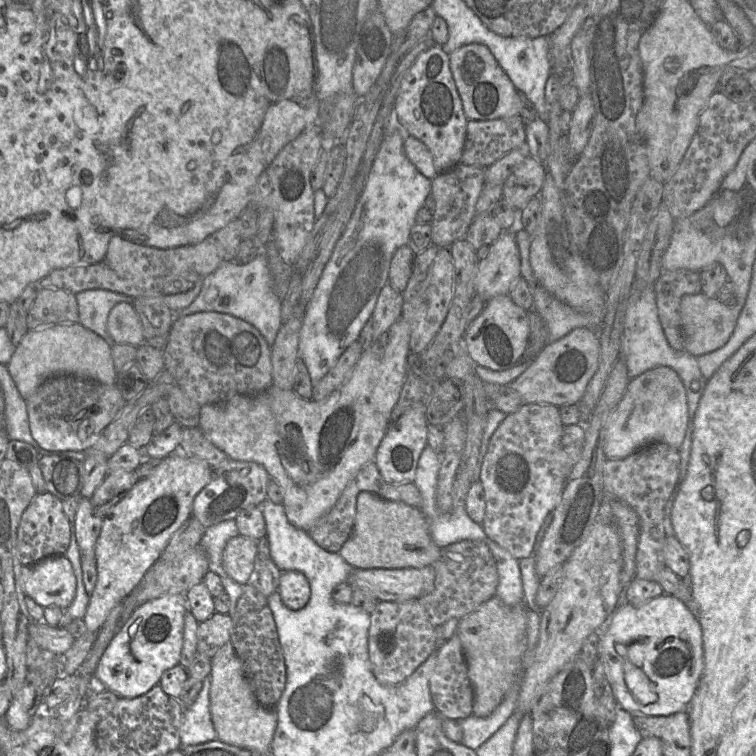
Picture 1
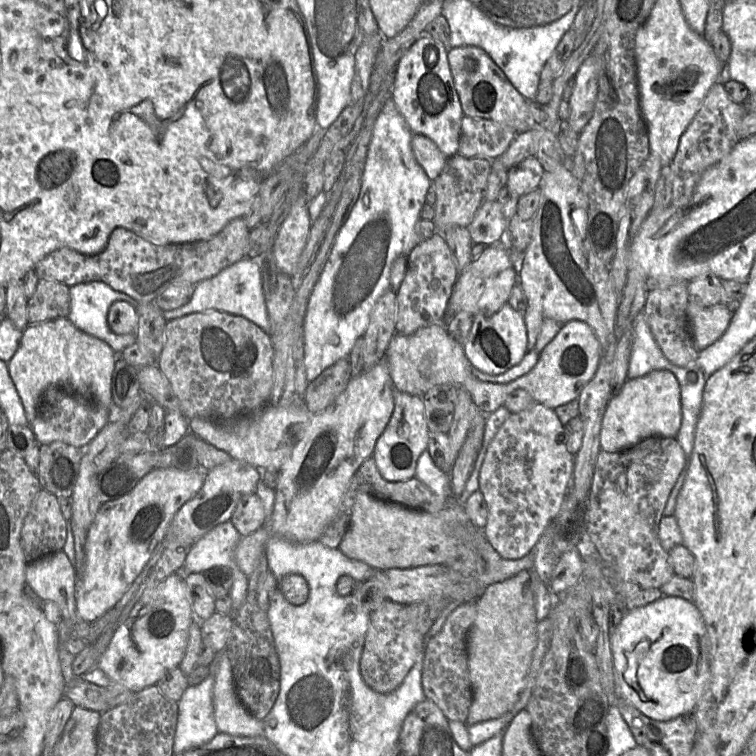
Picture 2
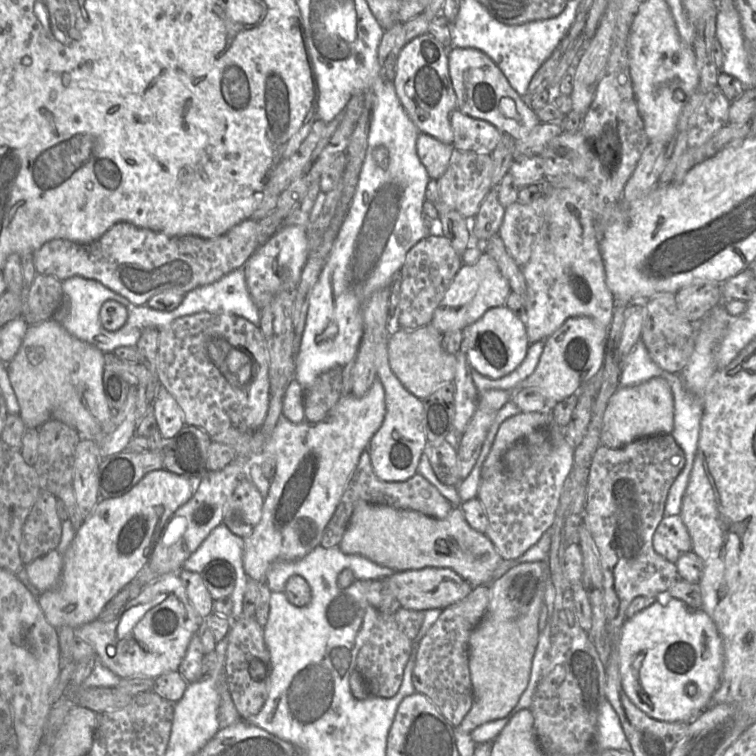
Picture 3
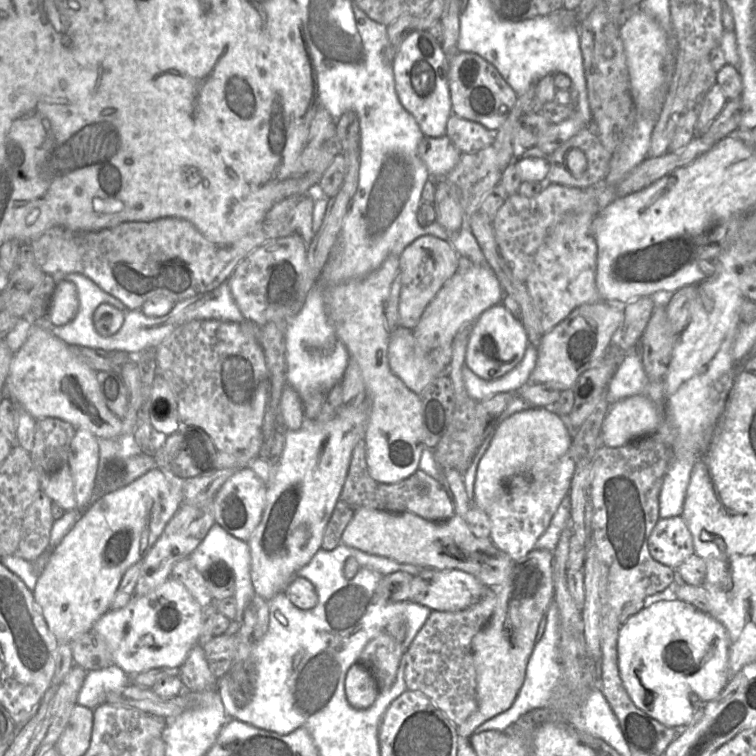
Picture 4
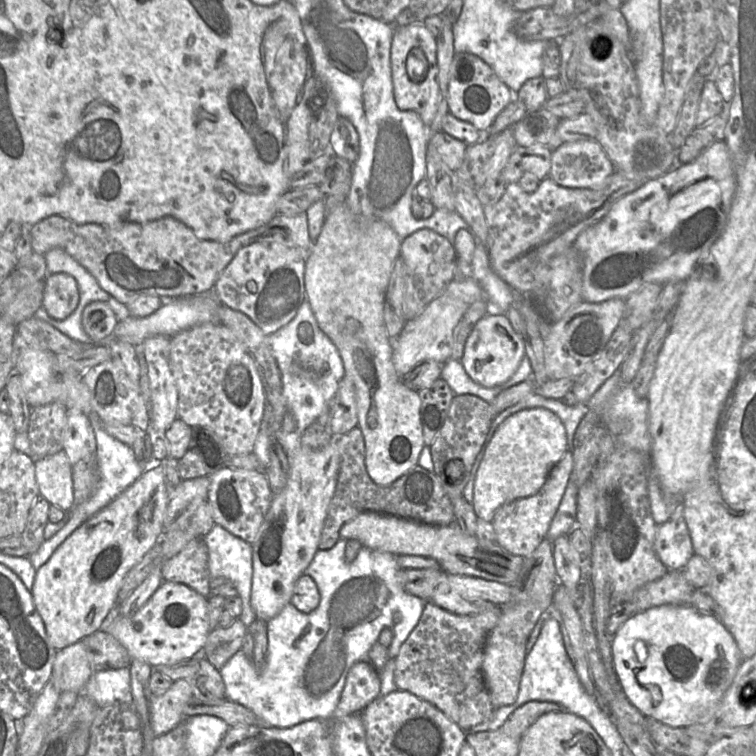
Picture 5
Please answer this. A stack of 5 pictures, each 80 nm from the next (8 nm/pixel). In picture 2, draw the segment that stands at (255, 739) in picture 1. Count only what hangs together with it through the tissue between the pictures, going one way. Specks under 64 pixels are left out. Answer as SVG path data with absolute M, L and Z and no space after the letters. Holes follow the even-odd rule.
M226 650L218 653L218 671L213 687L213 707L217 729L233 736L264 735L263 720L252 716L239 701Z

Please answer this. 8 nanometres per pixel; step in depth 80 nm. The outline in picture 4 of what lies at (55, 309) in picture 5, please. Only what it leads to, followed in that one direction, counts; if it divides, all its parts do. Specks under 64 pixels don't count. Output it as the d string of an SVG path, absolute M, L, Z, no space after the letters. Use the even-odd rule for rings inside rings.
M59 280L48 306L48 317L55 325L65 324L75 316L78 305L75 285L71 281Z

